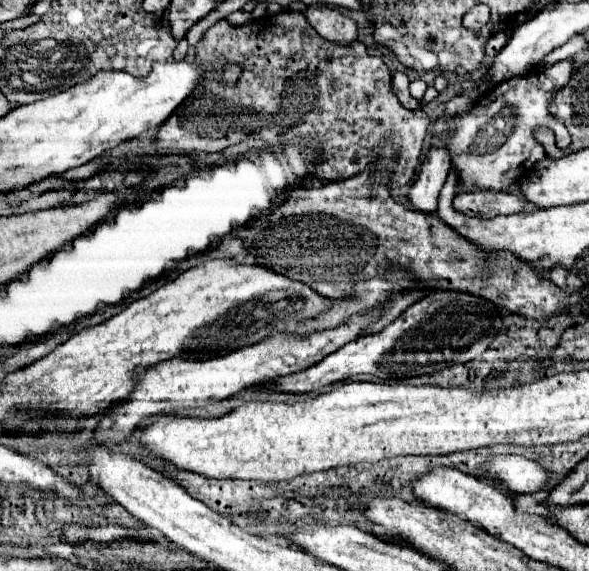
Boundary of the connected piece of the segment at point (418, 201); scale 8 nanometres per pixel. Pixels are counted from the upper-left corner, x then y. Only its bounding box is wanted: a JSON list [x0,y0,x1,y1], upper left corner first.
[408,149,450,213]

